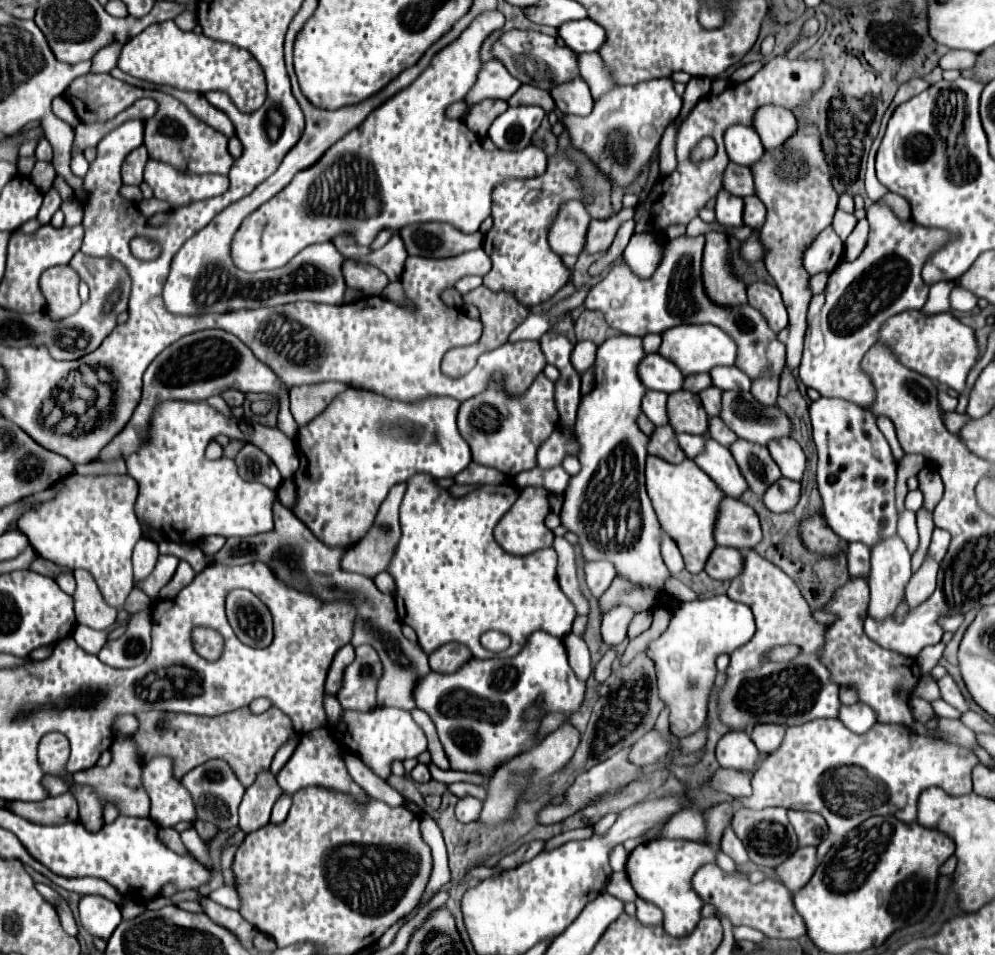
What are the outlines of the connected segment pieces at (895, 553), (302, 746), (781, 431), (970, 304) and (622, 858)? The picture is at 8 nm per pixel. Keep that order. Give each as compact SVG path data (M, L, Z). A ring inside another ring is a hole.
M899 534L883 538L871 548L871 572L869 572L869 588L871 588L869 616L871 618L883 620L883 616L891 616L891 612L895 612L895 604L903 600L903 590L911 574L913 574L911 572L911 552L907 550Z
M317 728L317 730L301 736L293 756L277 774L277 782L283 790L283 794L287 794L287 796L293 796L295 792L309 788L309 786L319 786L319 788L335 790L339 794L347 794L355 800L355 804L367 804L371 800L371 796L359 784L355 784L351 780L349 772L343 768L343 758L339 754L339 742L333 738L331 730L327 730L327 728Z
M723 392L723 410L721 420L743 440L767 446L771 440L789 438L793 432L793 424L789 416L779 406L761 404L751 392Z
M956 285L951 290L950 296L950 308L953 310L959 310L959 312L971 312L975 306L977 306L977 296L965 288L961 288L960 285Z
M619 844L619 846L615 846L613 848L613 852L611 852L611 868L615 870L615 872L619 872L619 870L625 870L625 862L627 862L627 852L625 852L625 848Z

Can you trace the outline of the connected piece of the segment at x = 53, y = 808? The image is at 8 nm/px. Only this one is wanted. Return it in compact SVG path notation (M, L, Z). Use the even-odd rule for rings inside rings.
M69 791L43 802L11 802L11 810L35 824L55 825L78 820L77 800Z

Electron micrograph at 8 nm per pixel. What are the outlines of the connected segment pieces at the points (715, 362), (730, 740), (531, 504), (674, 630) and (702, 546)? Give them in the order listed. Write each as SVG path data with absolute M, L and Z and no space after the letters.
M685 324L679 328L671 328L671 332L663 334L663 344L659 354L671 362L685 374L699 374L711 372L715 366L735 366L737 360L737 344L735 340L725 334L721 328L713 324Z
M727 732L717 744L717 762L721 768L733 768L741 772L755 772L759 762L759 750L745 732Z
M527 486L521 490L517 502L513 504L513 508L499 520L499 524L495 526L495 540L497 544L513 554L513 556L527 556L533 554L541 548L551 548L553 546L553 532L545 526L545 516L551 512L549 508L549 490L543 486Z
M711 596L697 602L671 602L671 622L667 632L647 646L647 656L655 662L659 694L669 706L671 732L677 738L699 732L707 718L707 698L717 674L715 658L747 644L755 634L753 612L727 596Z
M648 455L645 466L646 490L653 502L653 510L661 522L665 534L669 534L685 560L685 568L693 574L705 568L711 552L715 550L715 522L719 516L719 504L723 500L721 488L703 474L693 460L683 460L679 466L671 466L665 460Z

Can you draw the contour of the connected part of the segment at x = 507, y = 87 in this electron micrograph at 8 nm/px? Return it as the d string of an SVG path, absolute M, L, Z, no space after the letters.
M491 60L483 64L483 72L479 72L479 80L475 82L475 88L471 88L471 96L467 98L467 104L473 106L479 100L485 98L503 98L509 100L519 90L521 82L513 78L507 68L499 60Z

